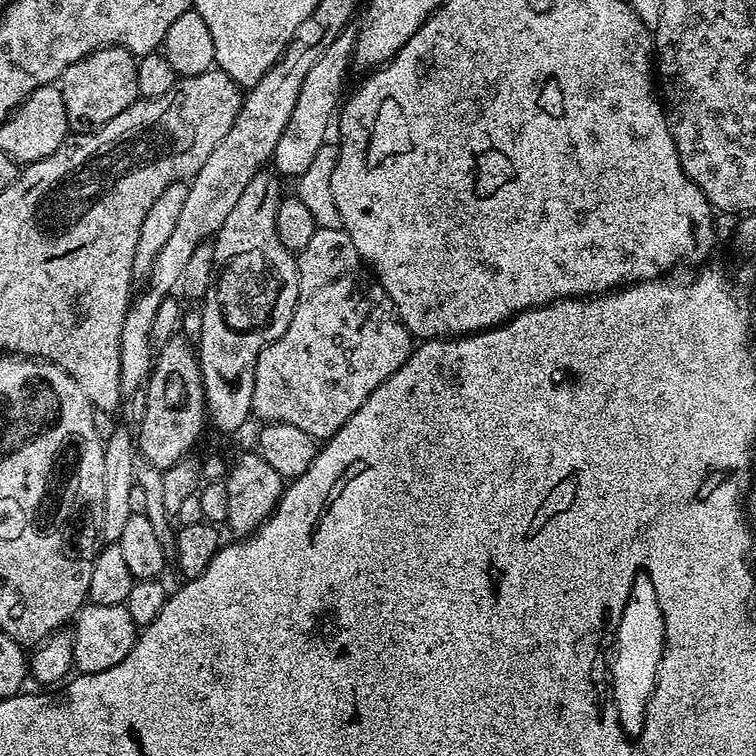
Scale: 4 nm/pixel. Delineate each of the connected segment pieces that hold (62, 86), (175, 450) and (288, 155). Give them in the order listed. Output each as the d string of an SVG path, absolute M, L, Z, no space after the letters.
M100 48L86 58L66 66L60 75L58 87L62 102L66 102L68 127L73 133L102 130L110 118L118 118L122 110L129 108L138 99L140 91L136 61L137 57L124 48Z
M181 334L170 338L170 342L158 350L143 396L144 417L140 420L140 432L138 428L139 451L155 468L172 468L191 453L188 451L199 442L204 424L206 428L200 358L197 349Z
M359 23L346 25L342 34L338 34L338 38L330 42L330 47L318 57L318 62L314 62L314 66L306 74L305 81L302 82L302 90L298 92L297 104L293 107L289 121L286 122L286 129L278 140L278 146L275 147L272 166L279 175L286 178L287 176L300 177L306 172L321 146L325 144L330 122L332 120L333 123L345 91L344 77L348 74L348 68L353 67L358 32Z

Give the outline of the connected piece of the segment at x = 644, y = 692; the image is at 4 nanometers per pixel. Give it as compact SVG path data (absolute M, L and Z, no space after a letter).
M641 574L634 578L630 598L622 610L622 618L618 622L614 637L614 655L610 660L614 706L618 710L618 722L625 736L629 738L638 738L642 734L663 653L664 615L660 613L658 594L654 590L652 580L647 574Z

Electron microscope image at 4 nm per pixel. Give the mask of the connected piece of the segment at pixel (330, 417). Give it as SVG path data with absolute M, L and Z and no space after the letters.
M317 228L306 250L299 252L296 265L300 277L294 318L290 318L286 334L270 342L270 346L258 354L252 416L264 424L298 426L298 430L306 430L306 434L323 442L342 430L350 414L357 412L362 402L366 402L394 370L405 364L412 353L414 337L400 321L398 310L390 302L386 290L376 281L343 228Z

